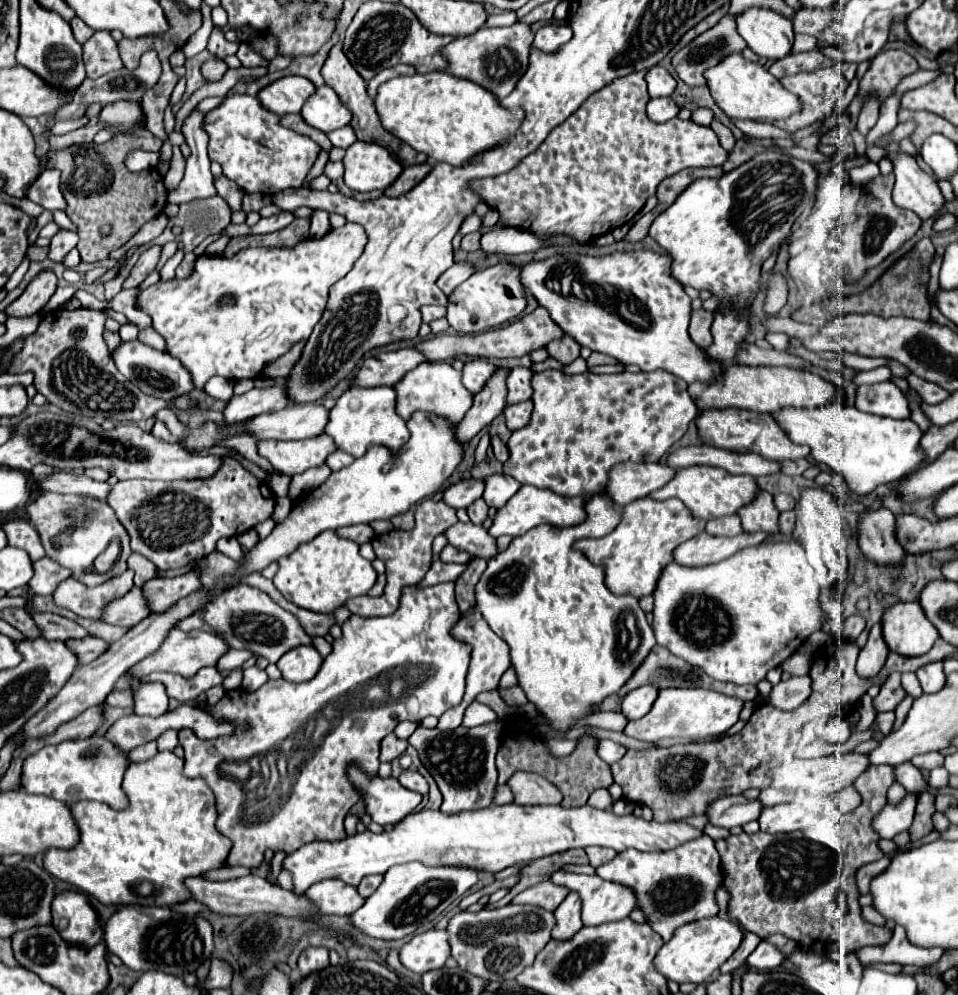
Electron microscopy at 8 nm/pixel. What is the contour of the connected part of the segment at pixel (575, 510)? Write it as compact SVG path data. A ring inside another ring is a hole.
M521 486L519 492L503 506L497 510L493 524L487 532L493 534L493 538L509 534L509 536L521 536L527 530L539 526L539 524L551 524L557 528L565 528L565 526L575 526L579 522L585 520L585 498L565 498L555 494L553 490L541 490L535 486Z

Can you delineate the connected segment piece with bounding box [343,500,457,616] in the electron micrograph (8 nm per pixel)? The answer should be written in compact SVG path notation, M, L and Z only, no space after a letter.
M423 500L421 504L417 504L415 508L415 516L417 516L417 524L413 530L405 532L405 530L391 530L387 534L375 536L373 538L373 550L377 554L377 558L381 558L385 562L385 576L387 576L387 584L381 596L371 598L371 596L359 596L359 598L351 598L351 602L345 602L343 606L357 614L357 616L383 616L383 614L393 614L399 606L399 596L401 596L401 588L409 586L409 584L419 584L423 580L423 576L427 574L429 566L431 566L431 542L437 534L441 534L443 530L447 530L451 524L457 522L455 510L449 508L445 502L433 502L433 500Z

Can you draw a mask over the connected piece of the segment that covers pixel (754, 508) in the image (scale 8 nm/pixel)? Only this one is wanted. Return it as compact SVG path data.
M769 492L759 494L749 506L739 510L743 532L755 534L755 532L779 532L779 512L773 504L773 496Z

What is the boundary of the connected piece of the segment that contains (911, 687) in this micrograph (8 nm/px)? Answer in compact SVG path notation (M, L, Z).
M913 672L901 674L901 682L903 682L903 690L905 690L907 694L911 694L913 698L917 698L917 696L923 694L923 692L921 692L921 686L919 686L919 680L917 680L917 676L915 676Z

